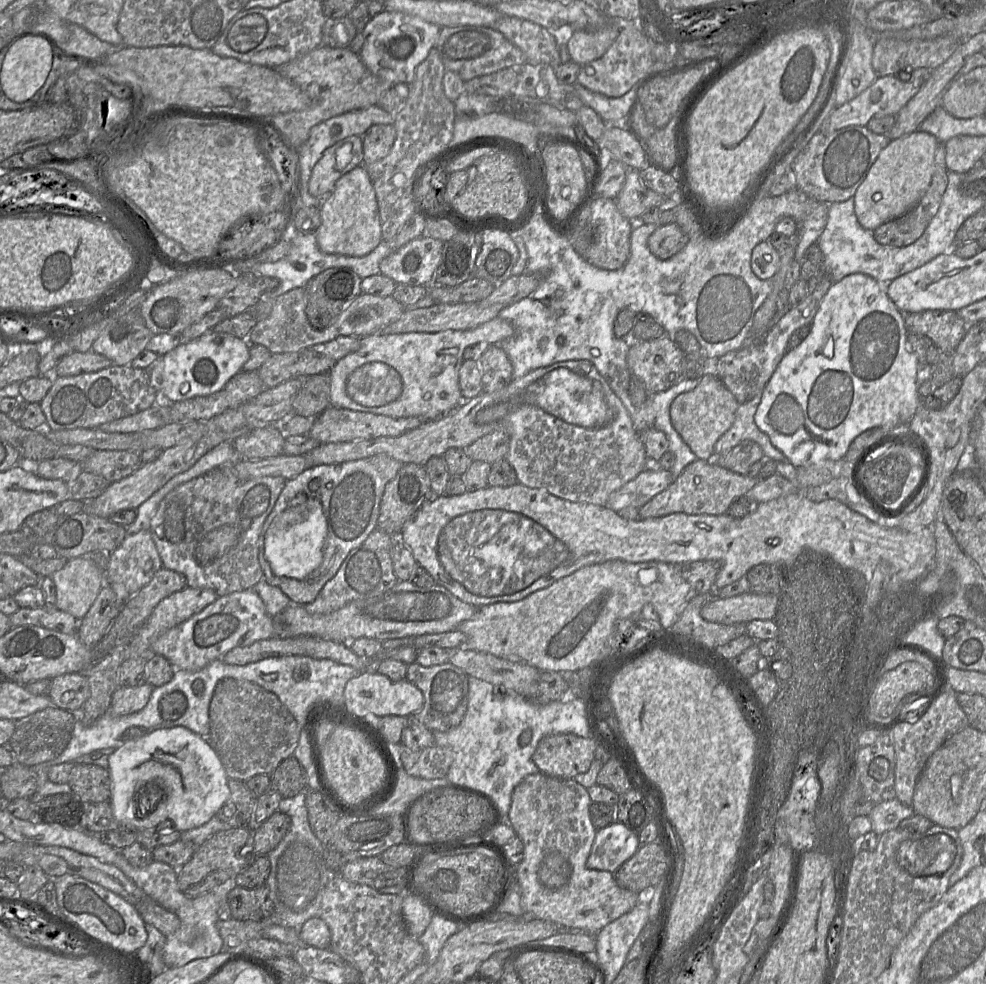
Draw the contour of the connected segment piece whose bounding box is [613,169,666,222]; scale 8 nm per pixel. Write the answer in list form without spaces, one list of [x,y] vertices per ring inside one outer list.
[[[628,169],[623,188],[615,199],[619,212],[632,222],[651,207],[666,206],[666,197],[648,188],[635,169]]]

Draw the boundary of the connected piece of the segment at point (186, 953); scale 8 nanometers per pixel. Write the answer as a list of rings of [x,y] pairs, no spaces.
[[[117,851],[113,864],[130,878],[146,896],[175,913],[180,919],[180,928],[173,934],[165,935],[163,961],[166,968],[180,967],[192,960],[211,957],[222,951],[222,938],[217,930],[217,921],[222,917],[222,908],[213,892],[207,892],[197,897],[187,897],[178,887],[178,869],[164,862],[153,860],[145,867],[135,867],[125,859],[121,851]]]

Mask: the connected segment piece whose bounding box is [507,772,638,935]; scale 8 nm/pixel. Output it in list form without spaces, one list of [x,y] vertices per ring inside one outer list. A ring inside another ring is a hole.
[[[541,772],[526,776],[513,790],[511,807],[507,816],[507,821],[513,827],[516,835],[522,840],[524,845],[524,856],[522,861],[514,865],[514,882],[517,881],[520,888],[520,896],[522,907],[528,917],[535,917],[544,921],[551,921],[558,925],[558,927],[574,928],[568,930],[581,930],[590,934],[596,934],[603,927],[610,922],[616,920],[623,914],[631,911],[638,903],[638,894],[620,887],[615,879],[614,873],[609,871],[601,871],[590,869],[586,862],[591,852],[592,845],[597,833],[597,830],[592,824],[590,818],[590,805],[592,800],[588,794],[588,790],[576,782],[574,779],[559,779],[549,777]]]

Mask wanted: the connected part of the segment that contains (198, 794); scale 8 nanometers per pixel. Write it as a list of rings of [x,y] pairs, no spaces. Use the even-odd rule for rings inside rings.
[[[185,727],[159,728],[126,741],[108,757],[108,770],[113,815],[121,827],[134,832],[157,827],[166,820],[171,820],[180,832],[196,828],[217,815],[230,797],[229,778],[214,747],[207,738]],[[148,782],[160,784],[165,794],[154,806],[142,809],[144,817],[135,813],[132,825],[126,826],[131,823],[132,800]]]

